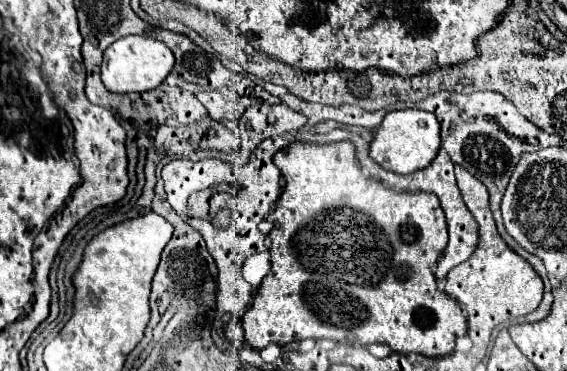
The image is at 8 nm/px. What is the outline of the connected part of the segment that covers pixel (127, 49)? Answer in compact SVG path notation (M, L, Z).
M128 35L114 41L104 51L102 83L112 93L142 93L156 89L168 77L172 67L174 67L174 55L164 43L142 35Z

